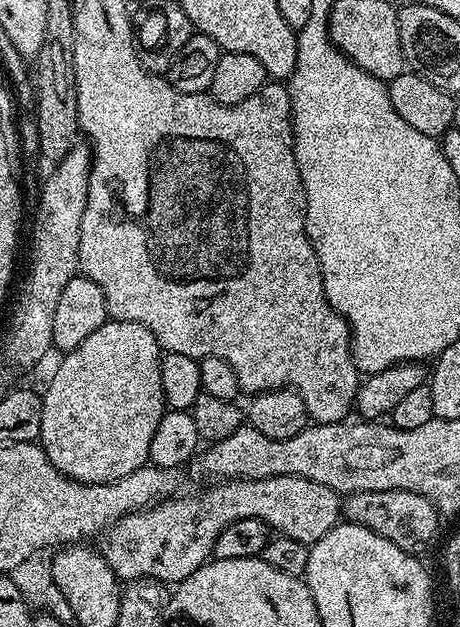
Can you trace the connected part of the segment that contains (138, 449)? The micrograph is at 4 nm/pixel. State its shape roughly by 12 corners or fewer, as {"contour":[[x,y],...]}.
{"contour":[[110,319],[41,392],[48,461],[77,483],[147,466],[163,352]]}

